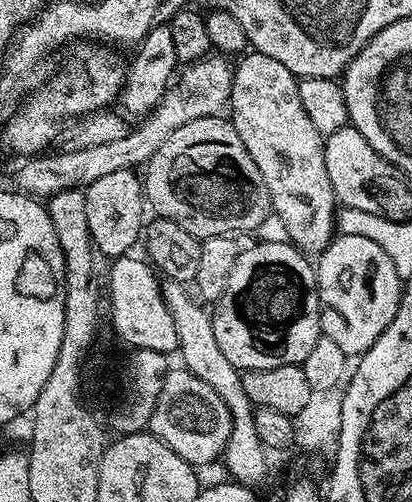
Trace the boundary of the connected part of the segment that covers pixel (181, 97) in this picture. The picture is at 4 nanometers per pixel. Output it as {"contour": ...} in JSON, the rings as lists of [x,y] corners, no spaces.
{"contour":[[[211,54],[195,64],[185,65],[177,73],[176,79],[166,89],[162,101],[141,121],[138,132],[127,131],[124,138],[108,142],[104,146],[88,146],[88,150],[55,151],[56,154],[35,154],[18,168],[17,191],[35,198],[49,198],[69,188],[85,189],[96,178],[112,174],[112,170],[137,169],[164,146],[164,138],[180,126],[196,118],[217,116],[230,103],[234,70],[231,61],[222,54]]]}

